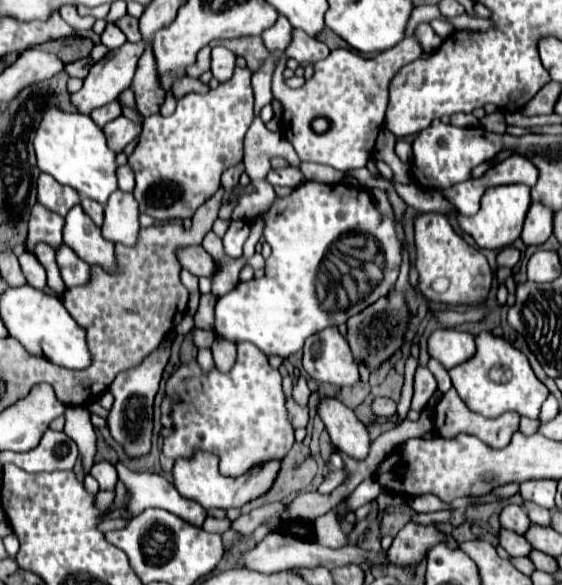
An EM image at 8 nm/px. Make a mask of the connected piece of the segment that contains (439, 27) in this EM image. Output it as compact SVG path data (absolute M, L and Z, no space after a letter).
M435 19L430 22L430 25L441 38L445 38L454 32L452 24L444 19Z

